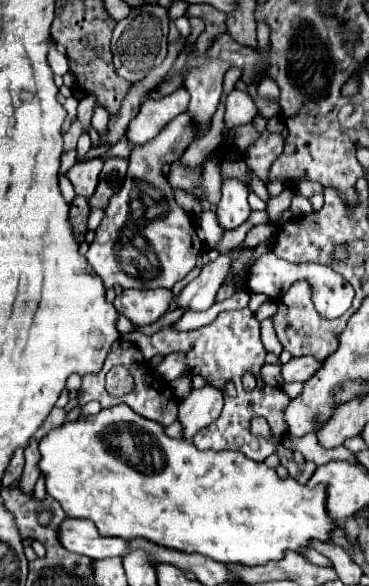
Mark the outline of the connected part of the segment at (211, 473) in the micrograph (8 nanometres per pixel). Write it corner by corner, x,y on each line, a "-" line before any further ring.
119,404
97,416
63,424
39,442
41,472
47,474
47,494
53,496
69,518
89,518
101,536
123,540
143,538
179,552
195,552
223,564
257,566
281,560
287,550
303,554
313,540
331,542
331,532
343,528
333,522
325,506
323,484
309,488
293,478
279,478
273,468
253,462
243,452
201,452
189,440
165,436
163,426

